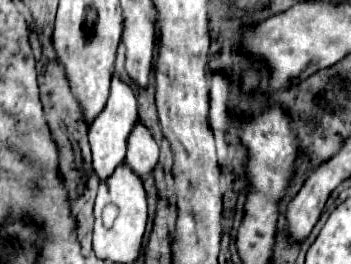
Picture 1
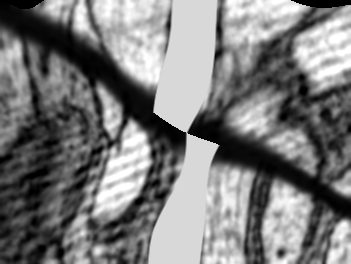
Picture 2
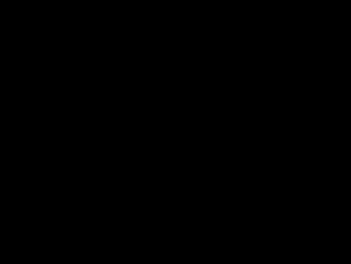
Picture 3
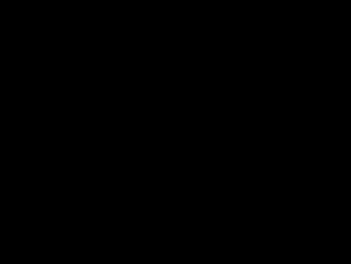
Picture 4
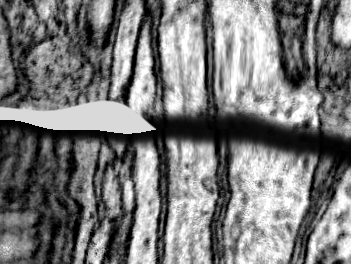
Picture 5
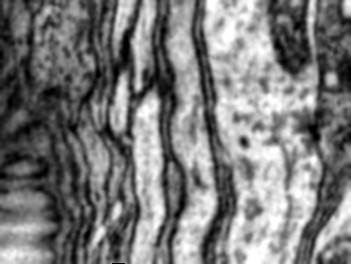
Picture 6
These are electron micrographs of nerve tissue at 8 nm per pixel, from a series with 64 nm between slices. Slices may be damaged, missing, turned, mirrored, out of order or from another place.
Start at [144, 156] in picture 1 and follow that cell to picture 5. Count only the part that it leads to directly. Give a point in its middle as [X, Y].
[141, 91]

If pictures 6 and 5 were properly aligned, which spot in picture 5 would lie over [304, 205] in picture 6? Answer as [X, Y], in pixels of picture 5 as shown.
[301, 198]

